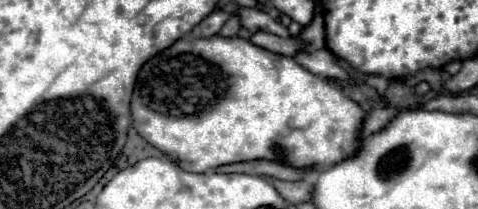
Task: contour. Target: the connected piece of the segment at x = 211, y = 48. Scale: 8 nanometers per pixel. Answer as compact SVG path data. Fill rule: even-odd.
M215 34L211 38L195 38L195 40L181 38L175 44L171 44L169 48L165 48L163 52L149 58L137 74L137 82L135 82L133 98L131 98L131 122L133 122L133 128L137 130L137 134L141 138L145 138L153 148L161 150L169 160L175 160L175 164L179 168L185 168L187 172L205 172L205 170L211 170L211 168L217 168L217 166L223 166L223 164L247 162L247 160L259 160L259 158L283 162L283 164L295 166L295 168L331 166L331 164L337 164L337 162L349 158L357 150L359 130L361 130L363 118L365 118L365 112L361 110L359 104L355 104L351 98L347 98L339 88L335 88L329 82L313 76L309 70L299 66L293 58L277 56L275 52L269 52L261 46L255 46L247 38L239 38L239 36L223 38L219 34Z

